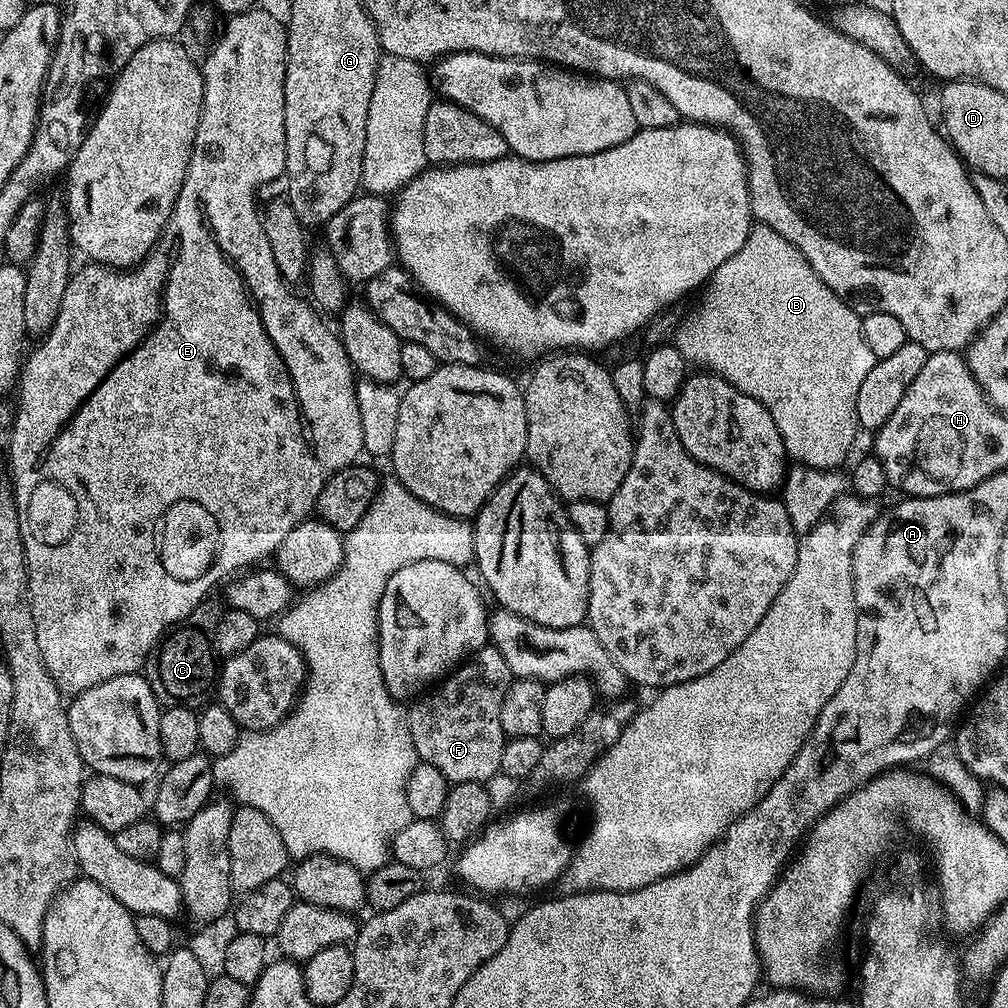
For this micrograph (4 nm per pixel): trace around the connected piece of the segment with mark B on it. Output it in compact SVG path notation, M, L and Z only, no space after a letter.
M757 223L749 232L746 242L742 242L742 250L738 250L738 254L726 258L726 262L722 262L722 266L718 266L718 270L712 275L712 279L708 281L703 292L704 301L697 306L696 312L690 313L681 322L680 329L676 332L676 340L674 340L675 348L684 355L685 361L689 365L697 364L700 367L697 369L707 370L713 376L721 376L723 380L730 382L730 386L734 386L742 394L754 398L754 402L766 406L770 418L774 418L774 426L778 426L778 434L782 438L784 451L789 461L802 467L816 468L818 471L839 469L839 464L847 458L848 451L851 450L852 443L856 440L856 432L858 433L856 423L858 390L862 387L866 374L870 374L870 370L877 362L876 356L870 354L870 346L866 346L866 338L862 338L861 313L851 308L842 298L838 298L834 294L834 290L830 290L826 286L826 282L822 282L822 278L818 278L818 274L814 274L807 258L794 245L786 242L786 238L782 238L782 234L778 234L773 228L762 223Z

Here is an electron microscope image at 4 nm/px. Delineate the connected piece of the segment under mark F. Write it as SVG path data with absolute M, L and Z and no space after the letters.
M485 646L467 657L451 675L441 679L431 689L433 692L429 696L421 695L415 701L417 704L407 709L408 729L417 757L425 764L438 766L438 770L442 770L442 774L452 784L462 782L478 784L488 782L492 775L497 775L500 772L502 750L506 743L500 722L502 698L506 698L506 690L513 679L510 666L506 666L506 658L502 658L502 654L496 648Z

